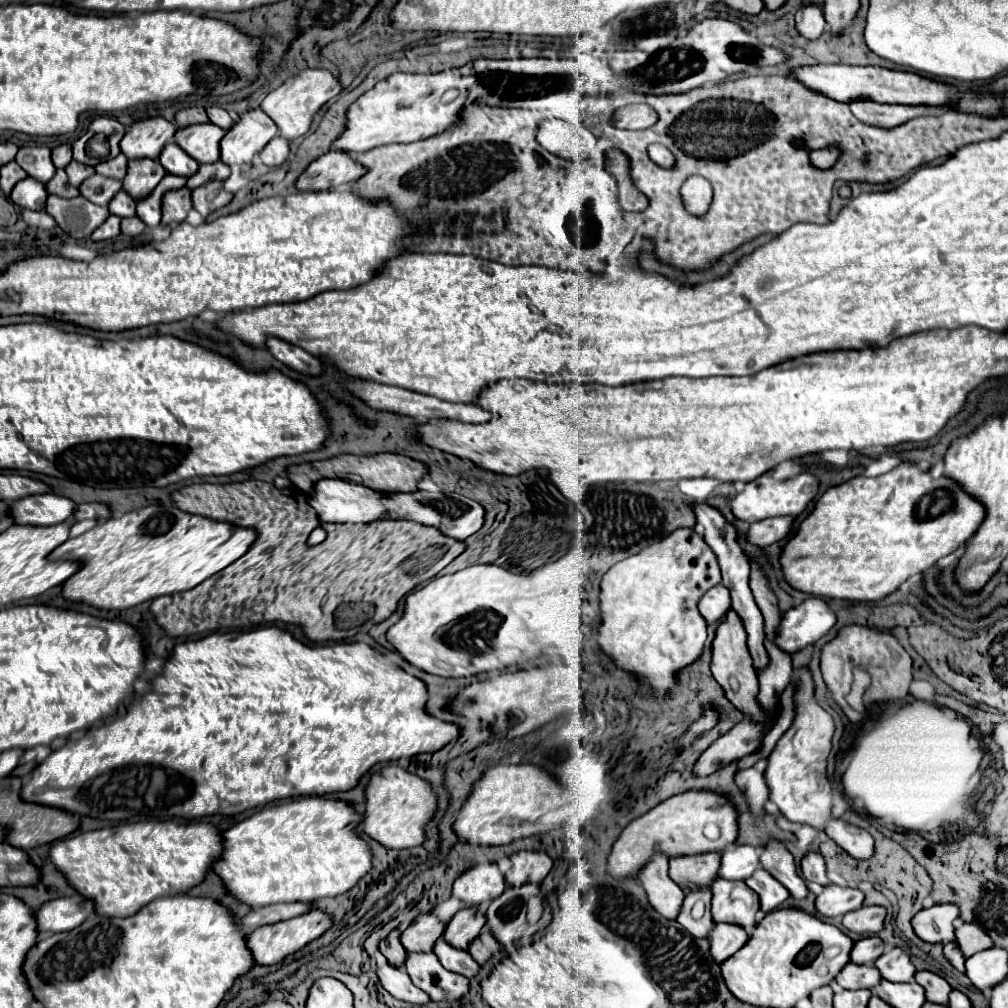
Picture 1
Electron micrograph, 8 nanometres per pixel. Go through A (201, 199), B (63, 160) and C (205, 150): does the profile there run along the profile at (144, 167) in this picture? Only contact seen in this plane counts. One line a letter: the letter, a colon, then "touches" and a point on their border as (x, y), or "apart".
A: apart
B: apart
C: apart

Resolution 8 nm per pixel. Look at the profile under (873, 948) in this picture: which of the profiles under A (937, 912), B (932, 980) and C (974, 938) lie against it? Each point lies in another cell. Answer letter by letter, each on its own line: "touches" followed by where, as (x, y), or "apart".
A: apart
B: apart
C: apart

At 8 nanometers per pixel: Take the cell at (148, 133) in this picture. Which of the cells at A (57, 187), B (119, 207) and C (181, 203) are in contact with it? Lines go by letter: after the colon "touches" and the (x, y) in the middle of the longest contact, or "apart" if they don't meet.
A: apart
B: apart
C: apart

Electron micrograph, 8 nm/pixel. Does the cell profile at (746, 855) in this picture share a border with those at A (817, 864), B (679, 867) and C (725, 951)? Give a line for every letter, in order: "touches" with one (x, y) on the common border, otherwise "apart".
A: apart
B: touches (719, 866)
C: apart

